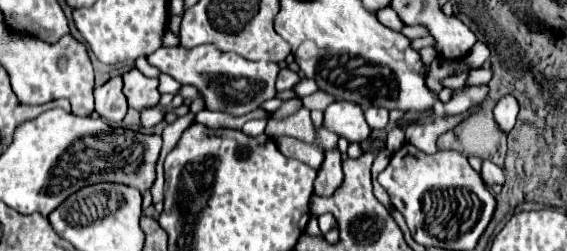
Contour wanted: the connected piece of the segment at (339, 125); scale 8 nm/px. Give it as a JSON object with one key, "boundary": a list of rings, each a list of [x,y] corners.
{"boundary":[[[334,102],[324,112],[324,128],[348,138],[350,142],[370,140],[370,126],[364,120],[364,110],[352,102]]]}

